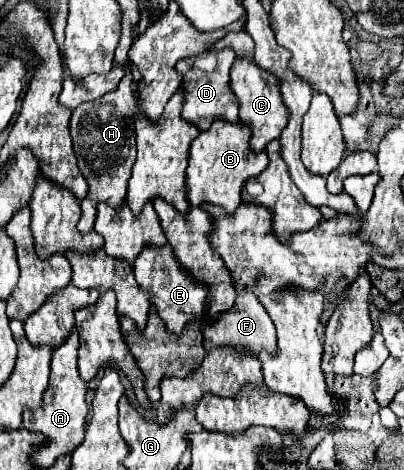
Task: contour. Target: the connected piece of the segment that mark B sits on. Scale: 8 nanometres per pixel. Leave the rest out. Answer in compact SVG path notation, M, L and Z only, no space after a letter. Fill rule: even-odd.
M216 119L216 123L212 123L210 129L200 131L200 135L192 141L190 165L186 171L188 199L192 205L200 205L202 201L208 201L224 207L228 213L236 211L236 207L242 201L244 183L250 177L262 173L268 165L268 153L266 151L254 153L250 149L250 137L252 131L248 125L230 123L222 119Z

